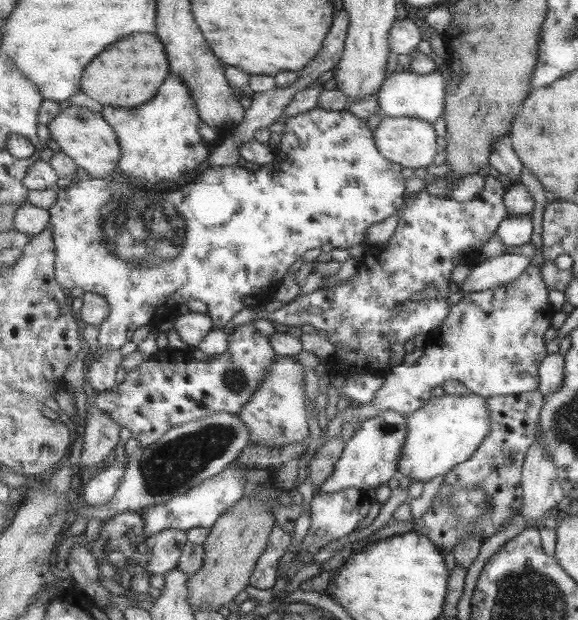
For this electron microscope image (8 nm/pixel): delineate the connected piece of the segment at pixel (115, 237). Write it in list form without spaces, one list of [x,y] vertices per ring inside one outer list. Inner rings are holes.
[[[317,107],[309,112],[286,118],[277,156],[273,168],[261,167],[265,172],[271,174],[269,180],[251,180],[251,176],[247,176],[247,168],[243,168],[243,163],[241,163],[239,165],[209,167],[193,183],[183,185],[168,193],[147,194],[147,190],[135,190],[135,186],[123,186],[123,182],[107,182],[107,180],[100,178],[83,178],[77,183],[72,183],[67,189],[60,189],[56,205],[50,208],[52,214],[50,224],[53,229],[57,253],[56,276],[58,281],[68,290],[82,288],[85,292],[96,292],[104,296],[112,308],[111,316],[100,327],[100,349],[98,352],[91,352],[87,355],[90,363],[98,361],[103,353],[119,350],[123,344],[131,342],[135,336],[134,330],[137,330],[139,326],[151,324],[157,314],[163,314],[163,306],[167,306],[168,303],[174,302],[175,306],[179,306],[191,298],[198,299],[207,306],[214,326],[220,329],[225,328],[231,322],[230,320],[235,318],[235,314],[239,314],[241,310],[245,310],[249,306],[260,308],[263,304],[271,302],[271,298],[279,290],[279,286],[283,284],[283,278],[296,268],[301,256],[307,250],[313,250],[313,248],[355,248],[364,245],[365,232],[367,237],[367,230],[373,224],[395,216],[395,212],[404,207],[405,194],[408,194],[407,187],[405,188],[405,176],[403,176],[404,166],[391,162],[390,159],[385,158],[384,154],[380,153],[374,130],[369,128],[367,119],[359,118],[349,110],[325,110]]]

